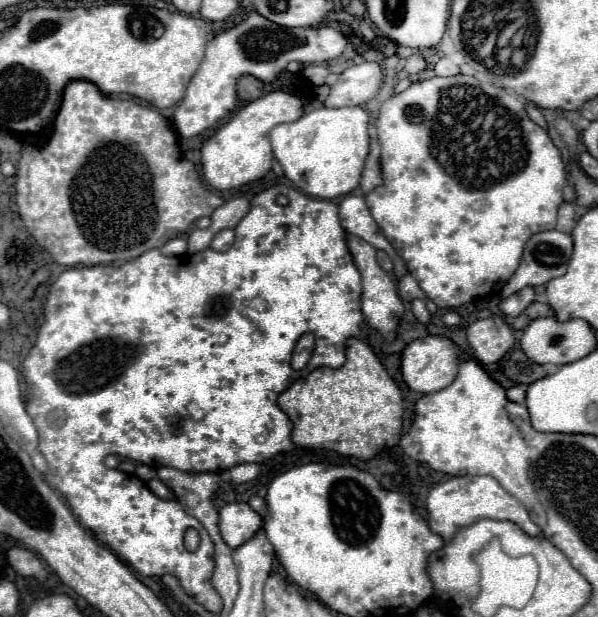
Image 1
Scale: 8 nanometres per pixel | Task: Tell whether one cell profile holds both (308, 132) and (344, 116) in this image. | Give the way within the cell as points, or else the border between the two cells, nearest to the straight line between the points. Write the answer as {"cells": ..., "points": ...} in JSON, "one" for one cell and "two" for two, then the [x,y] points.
{"cells":"one","points":[[311,120]]}

